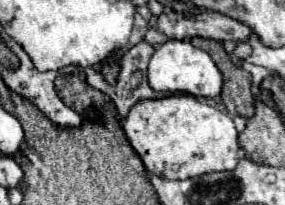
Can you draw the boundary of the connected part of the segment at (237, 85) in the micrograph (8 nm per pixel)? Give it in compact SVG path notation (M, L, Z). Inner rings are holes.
M193 37L191 43L195 43L195 47L203 47L203 51L211 51L211 59L215 59L215 63L219 63L219 71L223 71L223 91L221 91L223 105L227 107L229 115L233 115L233 117L243 115L245 107L249 107L249 103L253 103L249 89L243 87L243 85L251 85L249 83L251 75L229 59L229 55L225 53L225 49L219 41Z

